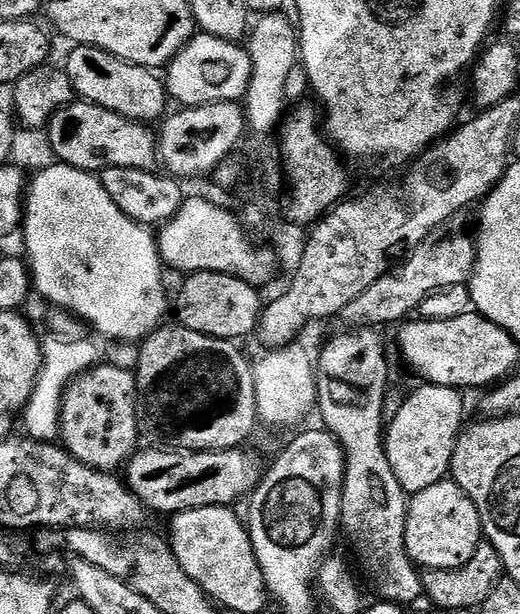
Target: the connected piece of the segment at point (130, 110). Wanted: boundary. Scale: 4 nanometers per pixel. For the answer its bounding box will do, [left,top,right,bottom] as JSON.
[66,45,170,123]

